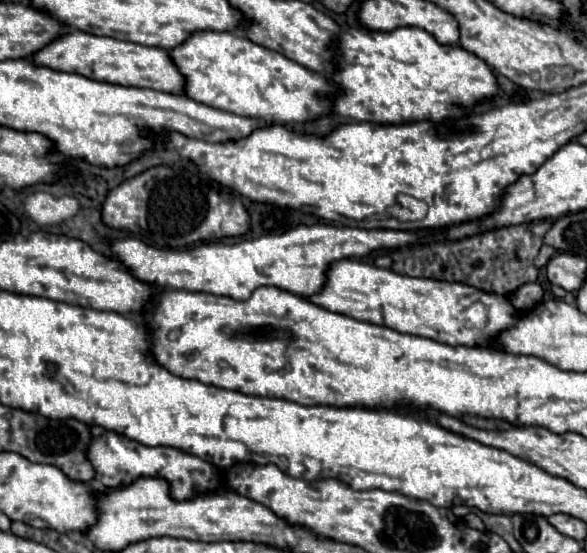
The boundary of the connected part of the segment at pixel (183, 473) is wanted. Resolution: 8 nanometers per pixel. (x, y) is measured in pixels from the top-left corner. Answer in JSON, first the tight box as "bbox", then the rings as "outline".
{"bbox":[90,432,222,496],"outline":[[[104,432],[104,436],[98,436],[90,442],[90,460],[94,460],[94,468],[98,468],[96,480],[100,480],[102,486],[126,484],[126,480],[136,480],[138,476],[162,476],[174,484],[174,496],[186,496],[190,488],[218,488],[222,482],[214,466],[198,456],[190,456],[182,450],[166,446],[150,448],[116,432]]]}

